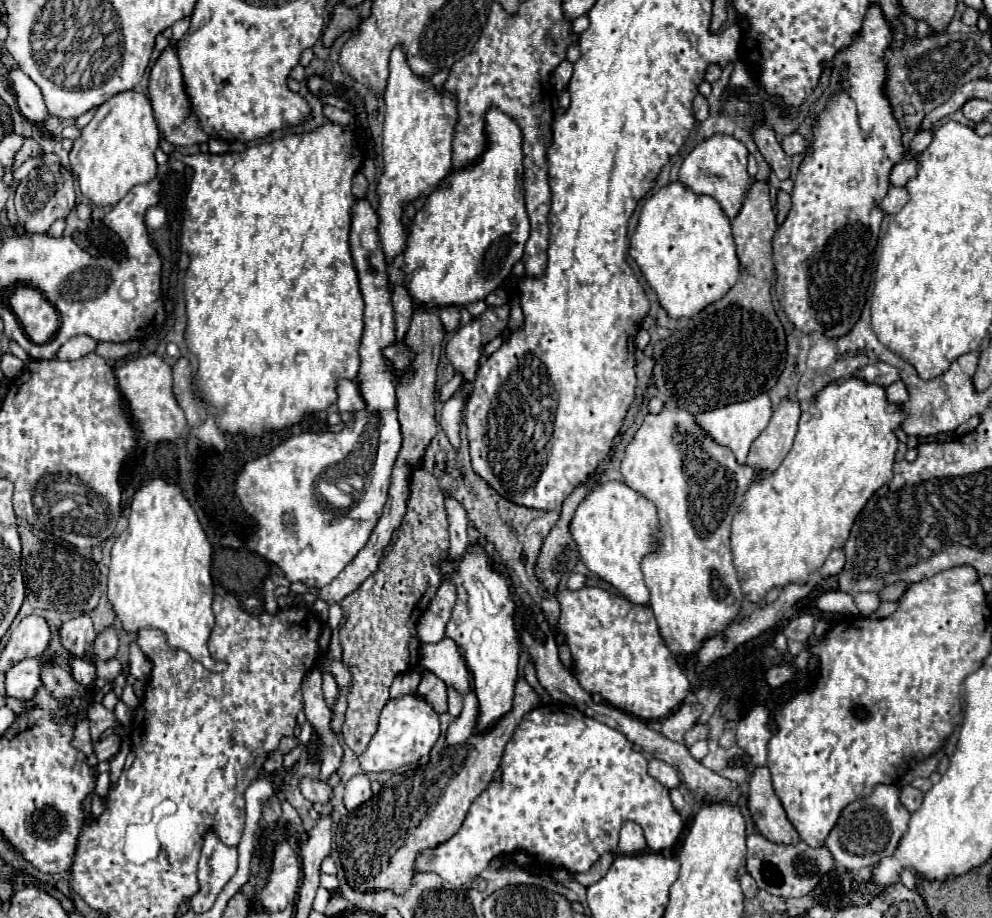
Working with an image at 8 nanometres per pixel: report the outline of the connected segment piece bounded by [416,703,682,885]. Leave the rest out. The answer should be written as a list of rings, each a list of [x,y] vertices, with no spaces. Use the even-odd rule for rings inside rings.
[[[548,703],[548,705],[540,705],[536,709],[532,709],[530,713],[524,715],[524,719],[520,721],[520,725],[516,727],[512,739],[508,741],[506,745],[506,751],[504,751],[504,757],[502,757],[502,763],[500,763],[500,769],[502,769],[502,777],[500,781],[492,781],[490,787],[472,803],[470,807],[470,813],[462,825],[462,829],[452,837],[448,839],[448,843],[432,849],[432,851],[422,851],[418,861],[416,861],[416,869],[418,871],[432,871],[432,873],[438,873],[442,879],[446,879],[448,883],[452,885],[464,885],[468,881],[472,881],[474,877],[478,877],[492,859],[504,855],[504,853],[514,853],[514,851],[524,851],[526,855],[530,855],[534,861],[538,861],[540,865],[550,865],[550,867],[562,867],[562,869],[568,869],[570,873],[586,873],[592,869],[592,865],[604,855],[604,853],[616,853],[616,843],[618,843],[618,835],[620,835],[620,829],[626,821],[634,821],[638,823],[642,829],[644,829],[644,837],[648,841],[648,847],[652,851],[664,851],[664,849],[672,849],[680,831],[682,831],[682,819],[680,815],[672,809],[672,801],[670,801],[670,793],[664,785],[656,783],[656,779],[652,779],[648,775],[648,761],[642,753],[634,751],[632,749],[632,743],[616,729],[592,719],[592,717],[586,717],[584,713],[576,711],[574,707],[568,707],[566,703]]]

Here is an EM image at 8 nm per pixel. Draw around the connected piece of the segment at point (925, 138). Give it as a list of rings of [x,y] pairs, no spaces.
[[[920,131],[910,143],[910,155],[912,157],[920,155],[930,145],[930,141],[932,141],[932,131]]]

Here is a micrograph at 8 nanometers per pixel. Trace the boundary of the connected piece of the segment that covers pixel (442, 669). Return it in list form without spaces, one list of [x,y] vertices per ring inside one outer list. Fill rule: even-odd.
[[[444,637],[436,645],[422,645],[420,647],[422,665],[434,673],[444,683],[456,687],[462,695],[470,689],[470,671],[466,667],[466,661],[456,645],[454,639]]]

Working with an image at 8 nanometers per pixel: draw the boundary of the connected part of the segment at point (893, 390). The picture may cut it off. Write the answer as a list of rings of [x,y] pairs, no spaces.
[[[902,381],[888,385],[888,387],[886,387],[886,395],[888,395],[888,401],[890,401],[890,403],[898,403],[898,405],[906,403],[908,397],[910,397],[910,393],[908,393],[908,389],[906,389],[906,385],[904,385]]]

